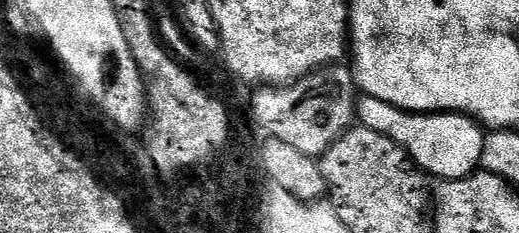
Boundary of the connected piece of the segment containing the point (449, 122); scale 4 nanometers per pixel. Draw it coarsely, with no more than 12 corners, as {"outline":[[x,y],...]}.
{"outline":[[376,97],[358,120],[438,180],[481,167],[487,137],[465,114],[416,114]]}

